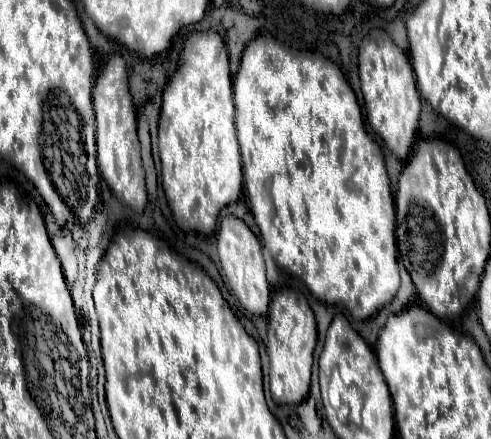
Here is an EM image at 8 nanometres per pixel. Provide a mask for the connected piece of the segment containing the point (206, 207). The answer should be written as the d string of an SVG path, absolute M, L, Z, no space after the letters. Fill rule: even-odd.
M216 32L188 34L176 74L170 78L158 122L162 186L176 224L204 236L216 228L218 212L242 194L242 160L234 128L234 98L228 54Z

